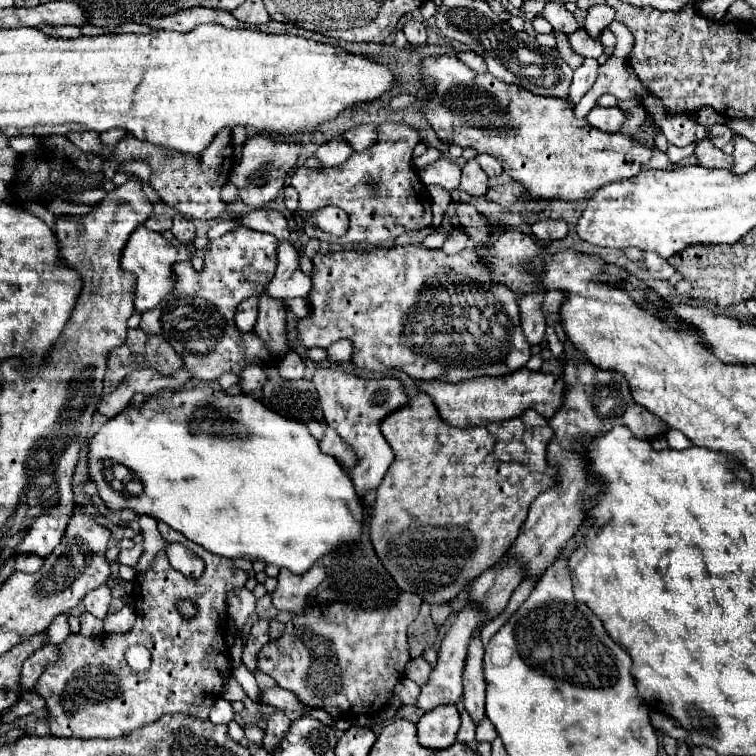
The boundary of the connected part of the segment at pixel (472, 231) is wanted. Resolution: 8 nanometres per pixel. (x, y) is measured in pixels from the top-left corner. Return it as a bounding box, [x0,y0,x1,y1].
[457,204,493,248]

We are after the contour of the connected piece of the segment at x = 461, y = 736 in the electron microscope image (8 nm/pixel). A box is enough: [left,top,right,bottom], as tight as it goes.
[457,710,475,744]

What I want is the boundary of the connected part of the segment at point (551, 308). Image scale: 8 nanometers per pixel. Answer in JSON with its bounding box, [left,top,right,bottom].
[543,288,565,316]

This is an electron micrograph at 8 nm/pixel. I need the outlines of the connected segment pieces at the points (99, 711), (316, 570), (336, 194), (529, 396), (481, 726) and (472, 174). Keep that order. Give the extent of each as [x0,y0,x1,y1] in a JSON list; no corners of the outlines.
[[35,524,247,738],[271,562,325,614],[291,122,431,244],[417,368,563,428],[477,718,497,742],[461,160,489,196]]

